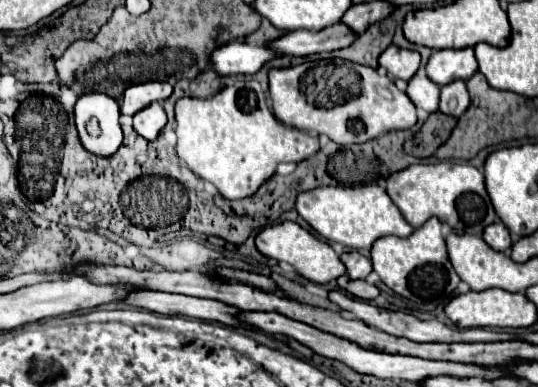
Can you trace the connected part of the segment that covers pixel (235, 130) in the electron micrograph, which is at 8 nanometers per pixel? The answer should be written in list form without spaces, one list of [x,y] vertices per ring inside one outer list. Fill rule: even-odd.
[[[236,81],[210,99],[182,97],[176,101],[178,157],[194,175],[210,181],[224,199],[244,199],[270,179],[280,161],[300,163],[318,151],[318,137],[286,127],[266,105],[258,81]]]

